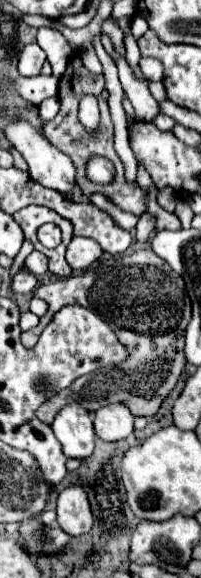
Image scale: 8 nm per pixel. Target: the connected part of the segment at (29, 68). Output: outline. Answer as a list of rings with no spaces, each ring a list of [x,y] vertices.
[[[37,43],[25,45],[21,55],[19,55],[19,73],[23,77],[39,75],[43,63],[45,63],[45,51]]]

